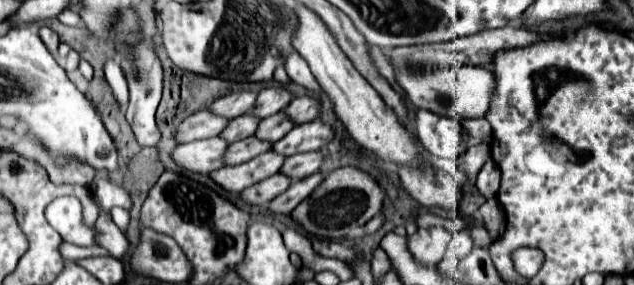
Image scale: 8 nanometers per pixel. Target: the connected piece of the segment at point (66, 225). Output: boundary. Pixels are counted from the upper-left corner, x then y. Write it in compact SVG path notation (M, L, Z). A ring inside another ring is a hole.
M59 197L49 203L45 217L53 229L63 237L63 241L75 243L79 247L95 247L95 225L83 223L83 207L75 197Z

